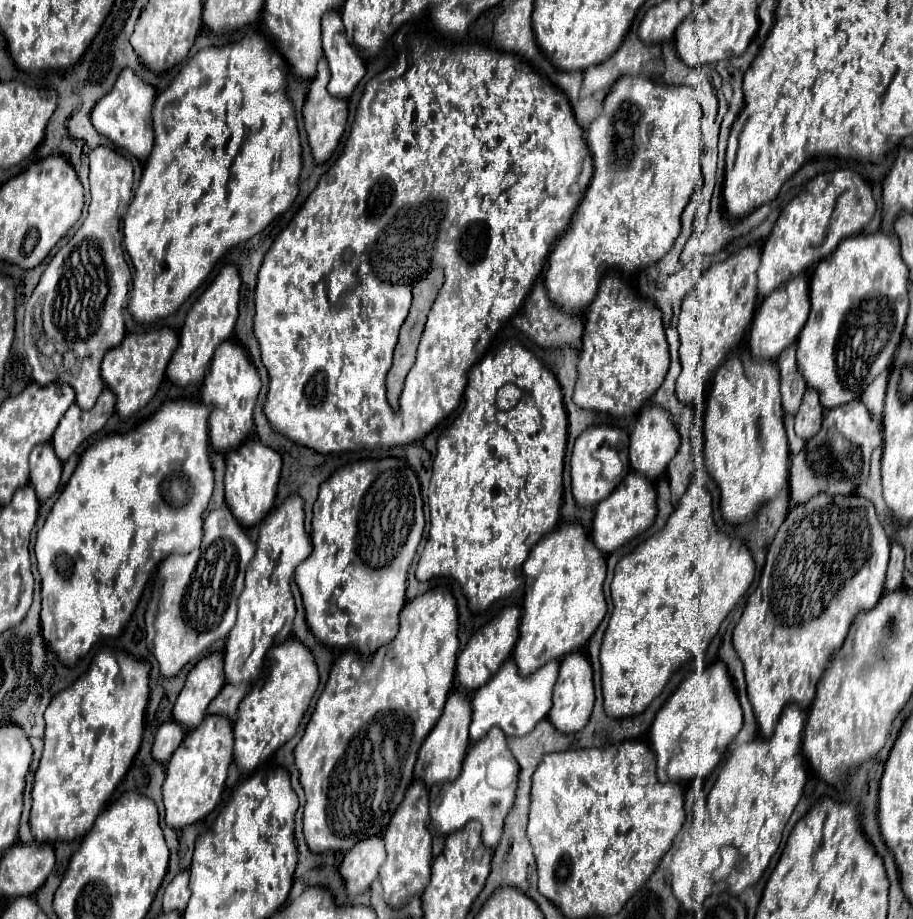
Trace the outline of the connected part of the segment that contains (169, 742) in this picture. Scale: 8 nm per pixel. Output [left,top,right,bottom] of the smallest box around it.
[151,721,183,763]

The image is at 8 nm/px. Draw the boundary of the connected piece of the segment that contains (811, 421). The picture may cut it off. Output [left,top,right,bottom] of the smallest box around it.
[795,391,823,439]

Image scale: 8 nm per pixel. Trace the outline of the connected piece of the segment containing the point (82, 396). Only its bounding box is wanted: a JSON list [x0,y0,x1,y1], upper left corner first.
[25,145,133,409]

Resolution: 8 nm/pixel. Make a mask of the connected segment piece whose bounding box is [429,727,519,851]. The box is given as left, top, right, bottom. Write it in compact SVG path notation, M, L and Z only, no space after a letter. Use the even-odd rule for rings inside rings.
M493 727L483 739L479 739L475 745L469 747L457 781L445 783L435 801L431 801L429 829L439 835L449 835L465 827L471 819L477 819L481 823L483 845L489 851L495 851L503 835L505 817L509 815L515 803L517 775L519 775L519 763L515 761L511 749L507 747L503 731L499 731L499 727Z

